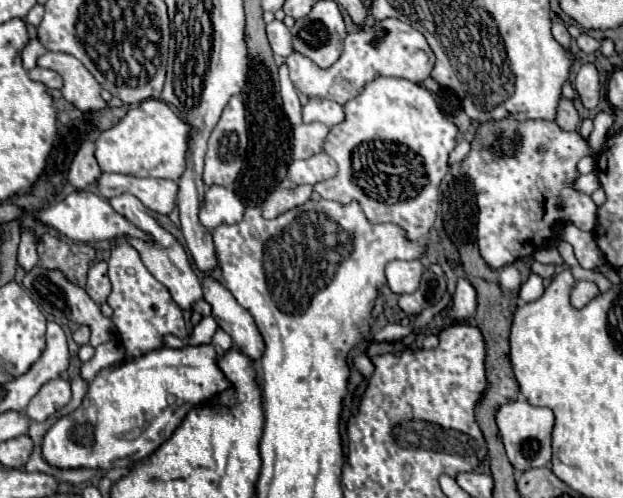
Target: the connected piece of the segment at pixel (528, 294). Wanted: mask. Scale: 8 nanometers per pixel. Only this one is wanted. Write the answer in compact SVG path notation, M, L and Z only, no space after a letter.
M531 274L529 280L521 286L521 290L519 290L519 298L521 298L523 302L533 302L533 300L539 300L539 298L543 296L543 292L545 292L545 288L543 288L543 280L541 280L539 276Z

